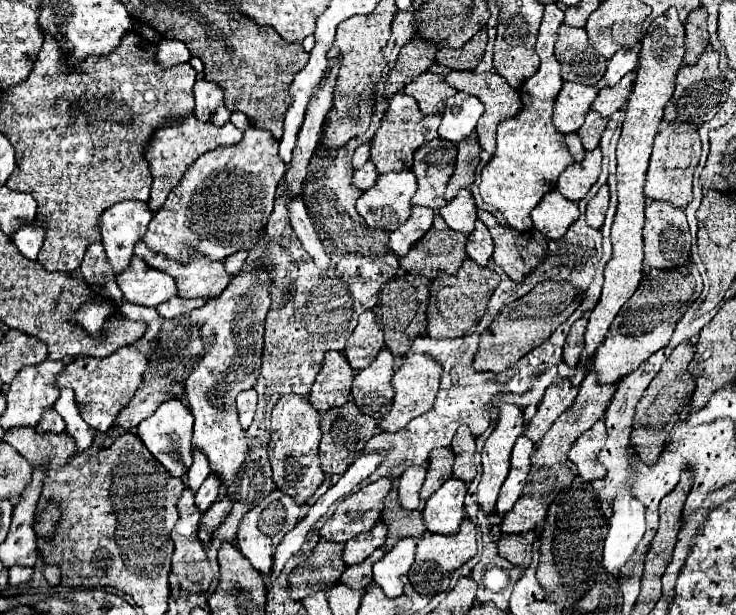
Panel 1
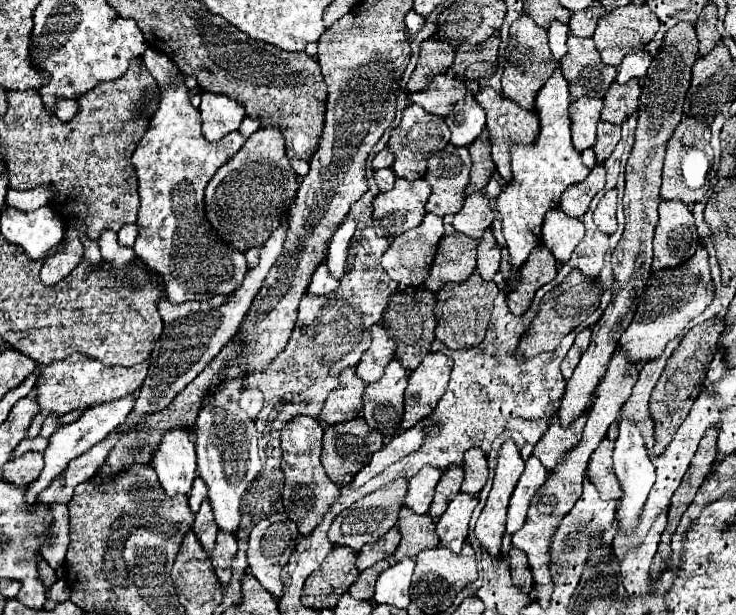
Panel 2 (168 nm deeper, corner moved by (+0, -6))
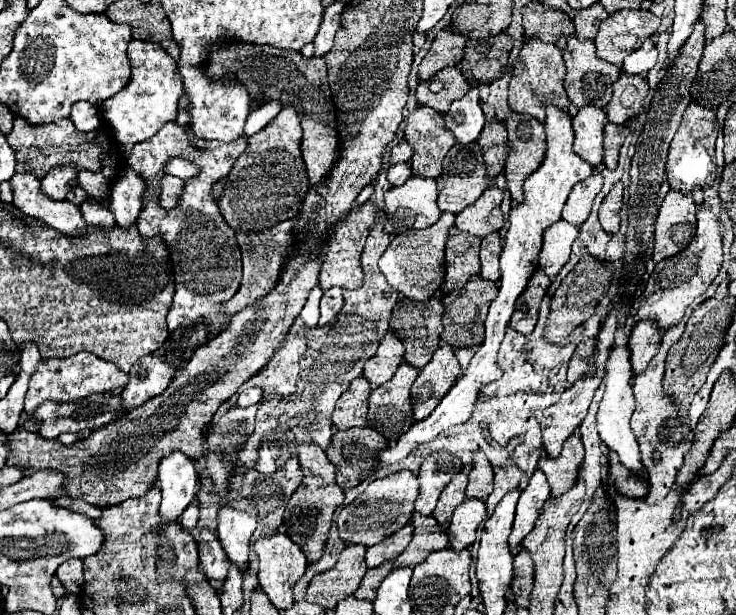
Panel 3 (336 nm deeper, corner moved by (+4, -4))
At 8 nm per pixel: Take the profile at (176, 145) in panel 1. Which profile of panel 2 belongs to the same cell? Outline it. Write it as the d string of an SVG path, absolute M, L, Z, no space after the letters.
M147 49L143 53L143 63L145 63L147 71L153 75L153 79L157 81L157 85L161 87L161 105L159 105L157 113L153 115L149 129L145 131L141 141L137 143L137 149L131 157L137 177L139 177L139 197L141 197L139 219L137 219L137 225L141 229L139 229L133 249L135 249L137 257L149 269L159 273L159 277L163 279L167 299L171 303L207 301L213 295L229 295L243 281L245 271L247 271L247 263L245 263L245 255L231 249L229 245L221 243L217 239L217 235L213 233L211 225L207 223L207 219L203 215L203 189L205 189L207 181L215 175L215 171L225 161L229 161L229 157L233 157L237 153L237 149L243 147L245 137L241 133L229 133L217 143L207 141L201 133L199 109L195 109L191 105L189 89L185 89L185 75L179 71L175 61L155 49Z

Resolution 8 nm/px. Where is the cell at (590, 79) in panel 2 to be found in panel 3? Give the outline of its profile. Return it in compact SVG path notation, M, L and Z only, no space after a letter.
M571 37L565 47L565 65L567 65L567 77L565 77L565 91L569 95L569 101L581 109L585 105L595 105L595 107L607 107L611 101L611 85L619 79L621 69L599 59L595 55L595 43L593 41L579 41L577 37Z

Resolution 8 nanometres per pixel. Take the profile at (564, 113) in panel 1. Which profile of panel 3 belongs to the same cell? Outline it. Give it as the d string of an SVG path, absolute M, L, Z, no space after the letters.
M595 105L579 109L573 117L575 131L575 153L587 161L591 167L603 163L603 127L607 125L607 115Z

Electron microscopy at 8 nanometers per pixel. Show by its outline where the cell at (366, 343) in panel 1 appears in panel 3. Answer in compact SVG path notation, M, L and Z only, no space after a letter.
M389 331L377 349L377 355L365 363L363 377L371 383L371 387L379 387L395 375L397 367L403 363L403 353L403 343L395 337L393 331Z

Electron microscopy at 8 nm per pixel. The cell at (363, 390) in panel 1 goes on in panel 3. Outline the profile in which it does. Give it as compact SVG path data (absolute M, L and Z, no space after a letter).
M403 361L391 381L371 391L369 427L379 431L387 441L399 439L405 429L415 423L411 411L411 385L417 375L419 369Z

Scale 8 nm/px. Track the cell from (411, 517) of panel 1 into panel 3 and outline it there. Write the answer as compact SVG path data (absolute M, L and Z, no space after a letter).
M413 515L411 523L415 525L413 541L409 547L393 561L395 567L415 567L417 563L423 563L431 551L441 551L449 547L449 537L443 531L439 523L435 523L433 517L425 515Z

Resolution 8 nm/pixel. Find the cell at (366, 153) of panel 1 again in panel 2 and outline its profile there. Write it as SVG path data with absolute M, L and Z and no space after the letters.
M383 149L383 151L379 151L379 153L373 157L371 167L373 167L373 169L379 169L379 167L391 167L391 163L393 163L391 151L389 151L389 149Z

